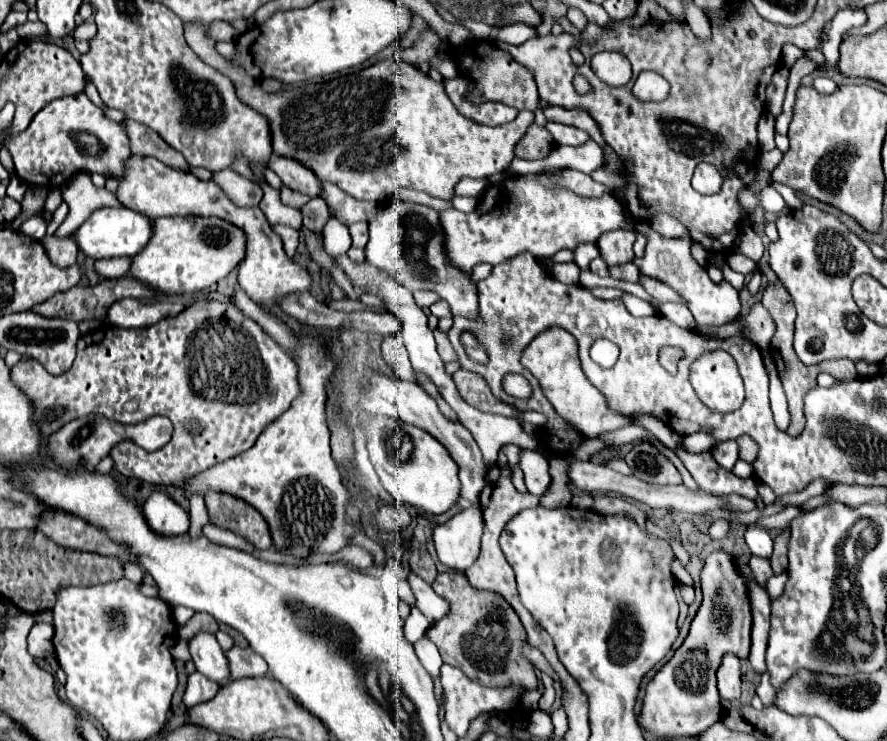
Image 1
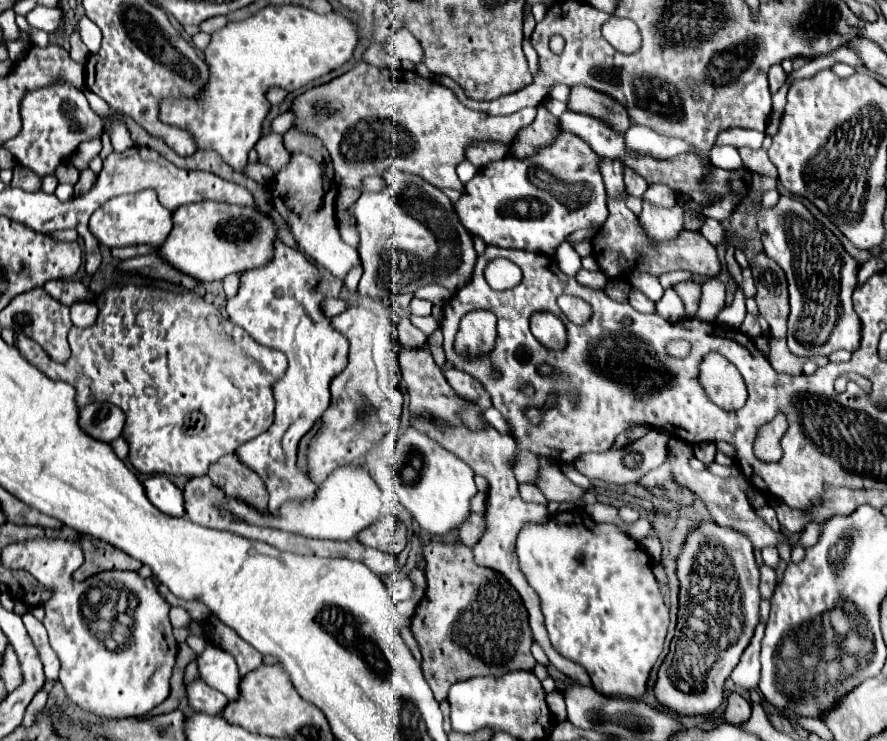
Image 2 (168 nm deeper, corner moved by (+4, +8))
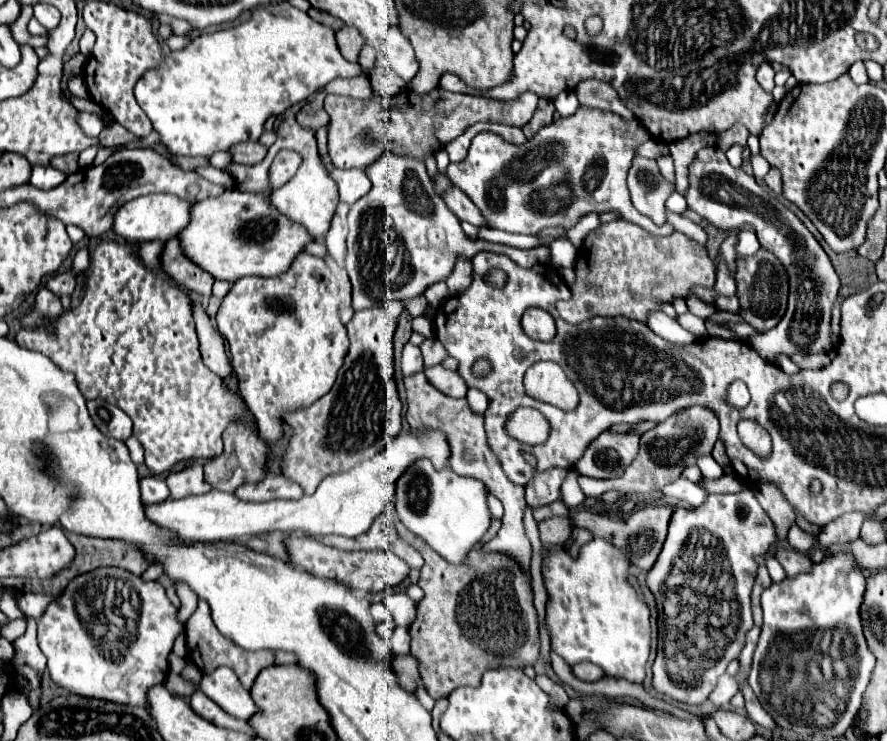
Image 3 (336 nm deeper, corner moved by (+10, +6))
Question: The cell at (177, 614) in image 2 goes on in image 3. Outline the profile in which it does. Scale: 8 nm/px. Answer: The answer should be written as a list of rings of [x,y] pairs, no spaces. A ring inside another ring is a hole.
[[[178,582],[176,584],[176,592],[178,592],[178,598],[182,602],[180,610],[178,610],[178,618],[182,622],[186,622],[186,618],[192,614],[192,610],[196,608],[196,602],[198,602],[198,596],[194,596],[194,592],[184,584],[184,582]]]

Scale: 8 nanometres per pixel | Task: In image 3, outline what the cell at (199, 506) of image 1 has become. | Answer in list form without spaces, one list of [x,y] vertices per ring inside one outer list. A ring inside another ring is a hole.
[[[98,242],[94,252],[90,252],[90,266],[84,272],[82,302],[50,324],[22,328],[16,342],[22,348],[42,352],[54,364],[72,372],[86,400],[100,398],[122,408],[134,422],[134,436],[144,446],[148,470],[164,474],[176,462],[206,460],[222,454],[222,432],[246,408],[242,398],[202,364],[192,310],[184,290],[146,270],[138,256],[138,246],[138,242]]]

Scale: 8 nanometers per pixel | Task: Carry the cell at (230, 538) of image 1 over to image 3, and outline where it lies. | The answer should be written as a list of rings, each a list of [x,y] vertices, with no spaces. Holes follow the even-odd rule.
[[[146,476],[146,478],[140,478],[140,498],[144,504],[158,504],[170,498],[170,492],[162,478]]]

